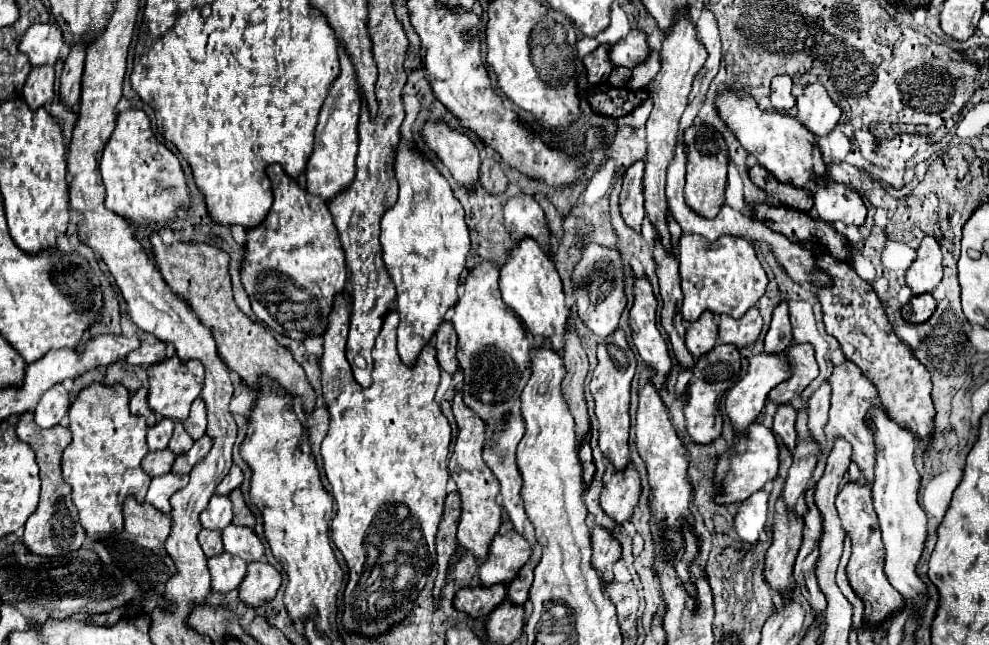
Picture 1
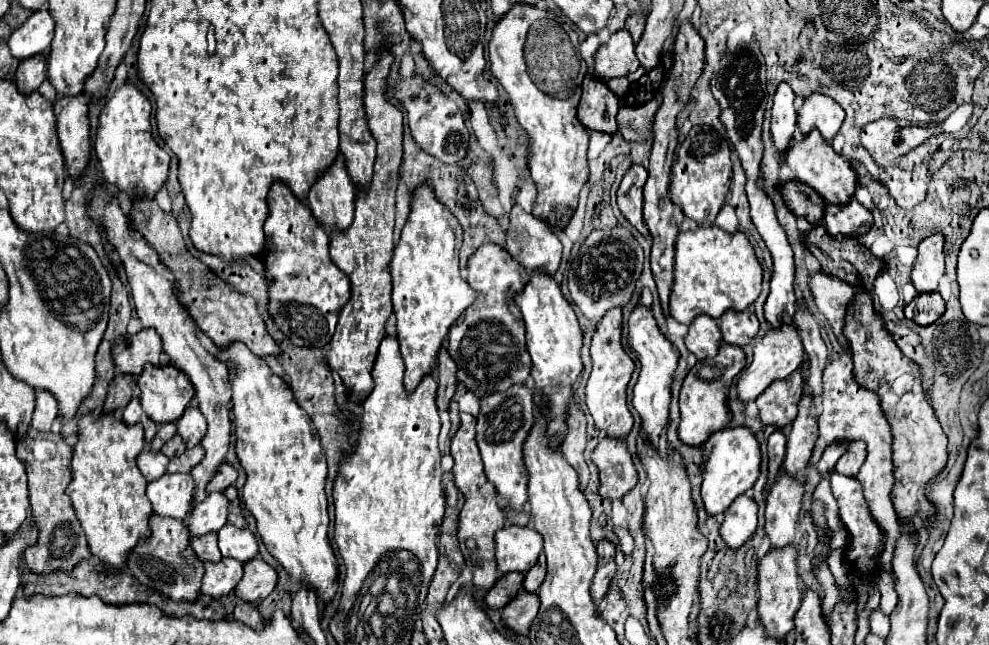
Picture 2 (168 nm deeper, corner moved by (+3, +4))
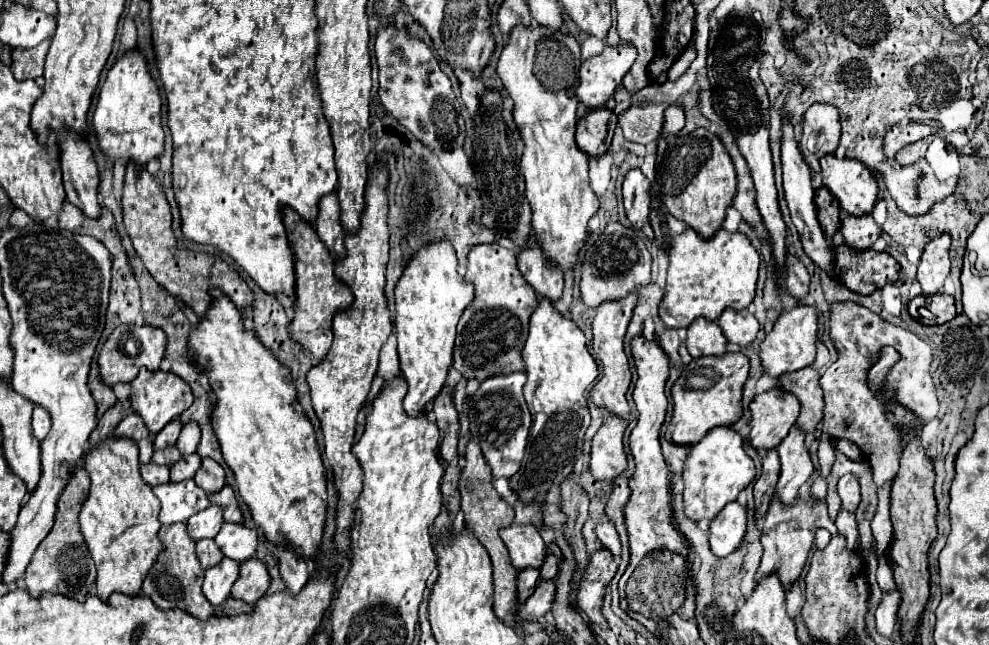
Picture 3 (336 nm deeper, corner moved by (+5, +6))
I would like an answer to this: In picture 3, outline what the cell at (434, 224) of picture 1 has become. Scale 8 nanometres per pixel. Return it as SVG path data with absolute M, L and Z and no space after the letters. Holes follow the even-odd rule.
M447 241L433 243L423 247L407 265L399 285L395 287L395 335L397 335L397 355L401 361L401 373L409 385L403 407L411 417L427 413L427 405L439 395L447 381L449 367L453 365L453 345L455 345L455 327L465 311L465 307L473 301L473 285L457 275L455 251Z

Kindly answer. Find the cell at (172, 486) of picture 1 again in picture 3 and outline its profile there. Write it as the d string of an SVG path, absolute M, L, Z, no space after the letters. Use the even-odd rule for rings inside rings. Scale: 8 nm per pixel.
M193 479L183 481L183 483L167 483L167 485L157 485L153 493L161 501L161 515L159 521L163 525L173 525L173 523L183 523L191 515L203 511L209 507L207 493L195 485Z

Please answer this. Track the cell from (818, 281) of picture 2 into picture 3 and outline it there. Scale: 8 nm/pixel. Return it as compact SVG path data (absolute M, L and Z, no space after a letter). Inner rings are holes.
M833 303L831 305L831 341L839 353L839 359L823 373L821 389L825 399L825 417L823 433L829 433L835 439L849 439L861 451L865 461L873 469L875 483L881 487L885 481L893 479L899 471L899 455L903 451L903 433L899 427L887 419L889 401L897 401L905 409L911 409L919 419L915 433L933 421L939 413L939 401L935 395L935 383L929 373L933 361L933 349L927 341L915 333L895 327L881 319L877 313L857 305L857 303ZM885 345L891 345L899 351L899 361L889 369L887 379L883 381L883 391L871 391L867 385L867 373L871 365L879 359L879 353Z

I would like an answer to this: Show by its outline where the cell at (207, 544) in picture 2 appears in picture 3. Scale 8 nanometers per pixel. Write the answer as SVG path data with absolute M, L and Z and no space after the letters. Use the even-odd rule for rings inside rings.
M203 539L197 543L197 557L201 561L203 569L209 569L213 565L217 565L223 559L221 549L215 545L213 539Z

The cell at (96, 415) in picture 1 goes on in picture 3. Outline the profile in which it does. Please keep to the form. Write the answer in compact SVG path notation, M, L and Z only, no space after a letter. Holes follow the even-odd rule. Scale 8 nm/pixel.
M109 437L103 445L97 445L85 453L85 471L91 477L91 491L81 507L79 523L81 533L97 567L97 593L103 601L109 601L111 593L139 595L143 579L155 565L157 555L163 551L159 541L159 499L151 487L141 479L139 455L133 441Z

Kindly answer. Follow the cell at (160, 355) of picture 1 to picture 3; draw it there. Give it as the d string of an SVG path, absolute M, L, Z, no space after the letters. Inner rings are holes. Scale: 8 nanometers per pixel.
M119 325L105 341L101 353L99 353L99 377L105 385L113 387L117 383L131 383L141 367L147 367L149 371L157 371L159 363L165 355L167 347L167 335L159 327L151 325Z

